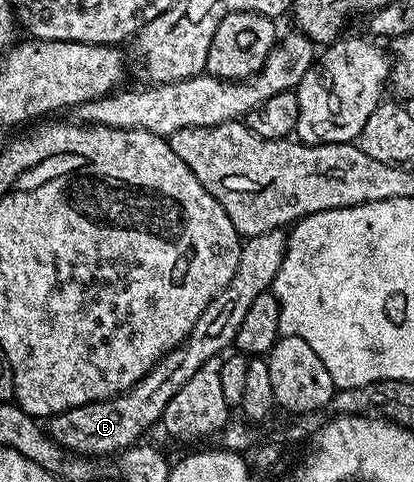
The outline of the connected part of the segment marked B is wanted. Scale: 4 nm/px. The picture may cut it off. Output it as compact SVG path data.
M278 228L247 237L240 246L238 270L234 270L234 278L230 278L210 306L202 310L198 322L194 322L190 334L177 348L169 350L132 388L107 400L95 400L62 410L51 417L46 424L48 435L65 453L89 458L108 456L111 452L119 454L143 441L147 437L144 435L163 421L166 402L170 402L170 398L174 398L174 394L178 394L178 390L182 390L182 386L186 386L186 382L190 382L190 378L194 378L194 374L198 374L210 358L227 353L235 345L238 326L242 326L246 310L250 310L258 294L271 289L287 249L287 235Z

